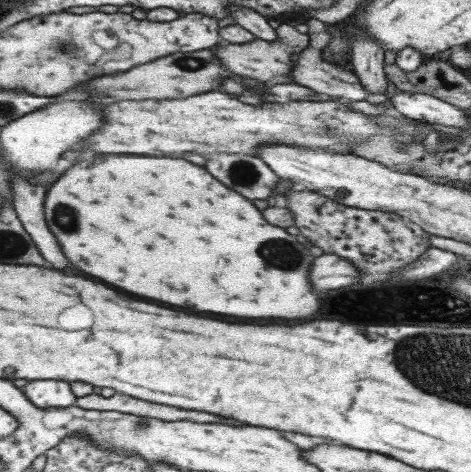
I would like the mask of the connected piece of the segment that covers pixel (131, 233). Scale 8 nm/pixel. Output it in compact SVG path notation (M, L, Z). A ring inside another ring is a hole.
M87 155L85 161L67 169L67 173L49 189L47 199L45 199L45 217L47 217L49 229L53 231L57 241L61 243L65 255L71 259L71 263L79 263L79 265L75 265L75 269L81 269L81 271L85 271L93 277L99 277L101 281L105 281L109 285L115 285L119 289L125 289L127 293L135 293L135 295L145 297L145 299L155 299L159 303L169 303L169 305L183 307L183 309L195 311L195 313L213 313L213 315L235 317L235 319L295 321L295 319L307 319L307 317L315 315L321 307L319 293L315 293L311 283L309 283L309 271L311 271L311 265L316 258L311 255L309 245L300 236L289 234L285 228L281 229L281 227L269 225L249 199L245 199L243 195L239 195L237 191L233 191L229 187L221 187L221 183L213 175L209 175L203 167L197 167L197 165L193 165L185 159L129 157L129 155Z

